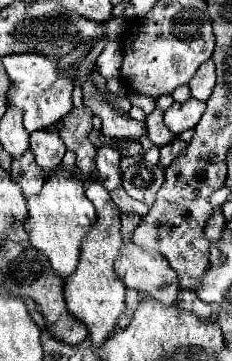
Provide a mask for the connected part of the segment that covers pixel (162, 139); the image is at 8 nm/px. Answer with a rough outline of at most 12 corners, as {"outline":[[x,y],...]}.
{"outline":[[163,111],[147,115],[147,137],[157,147],[175,139]]}

